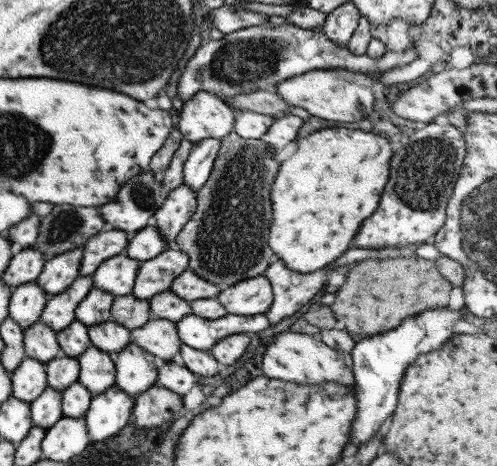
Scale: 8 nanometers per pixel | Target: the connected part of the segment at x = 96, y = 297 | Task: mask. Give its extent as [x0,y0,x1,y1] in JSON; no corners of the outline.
[74,287,113,327]

